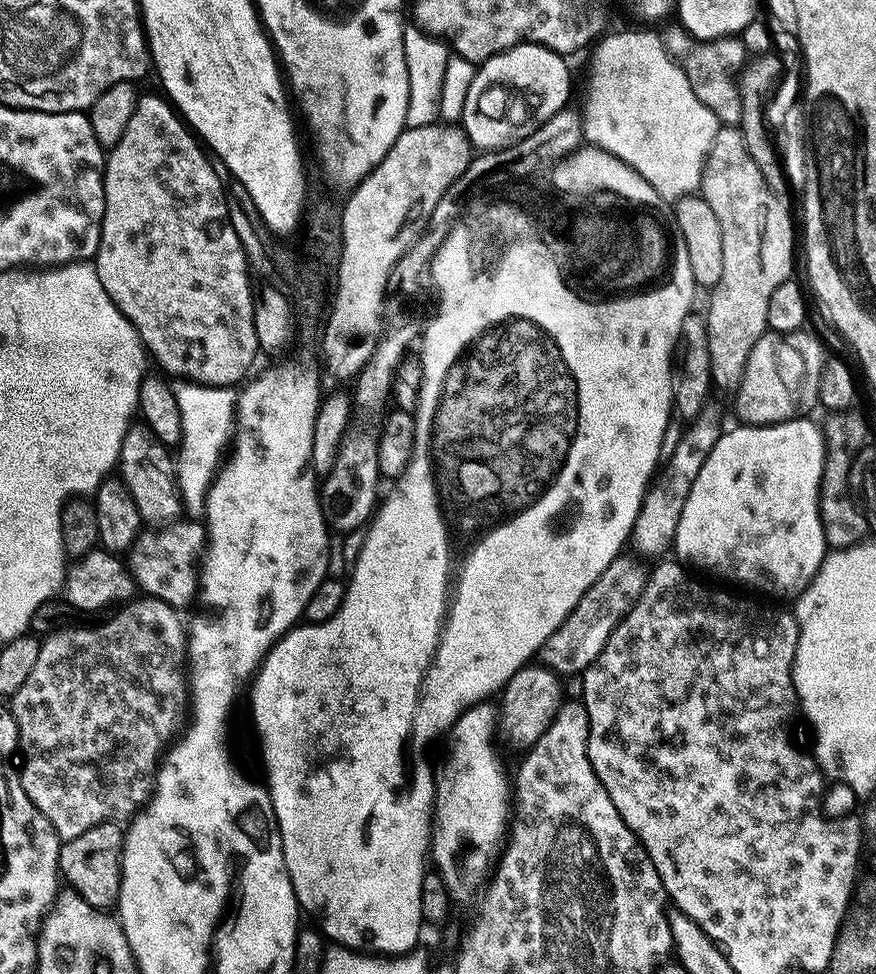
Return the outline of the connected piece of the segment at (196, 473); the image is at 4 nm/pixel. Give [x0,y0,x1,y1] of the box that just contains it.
[176,382,237,518]

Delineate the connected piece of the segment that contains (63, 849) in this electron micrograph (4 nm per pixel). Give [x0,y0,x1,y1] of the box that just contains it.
[59,821,125,909]

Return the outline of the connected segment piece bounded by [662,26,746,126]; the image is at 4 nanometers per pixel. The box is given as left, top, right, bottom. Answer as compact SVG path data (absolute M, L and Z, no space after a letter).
M683 26L675 27L663 29L664 45L686 74L686 78L690 78L690 87L694 89L694 94L698 94L698 102L702 102L702 106L710 106L714 118L718 118L721 125L739 125L742 118L742 98L736 85L736 77L746 59L744 43L735 35L701 42Z

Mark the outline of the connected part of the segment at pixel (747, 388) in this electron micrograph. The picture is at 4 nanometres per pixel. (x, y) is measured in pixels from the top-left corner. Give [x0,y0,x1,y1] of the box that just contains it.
[734,330,826,426]

